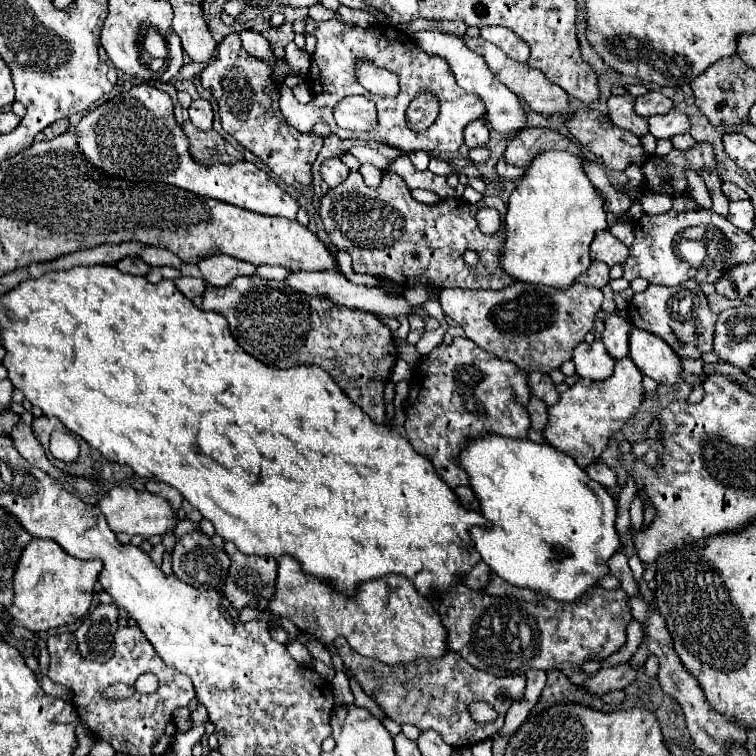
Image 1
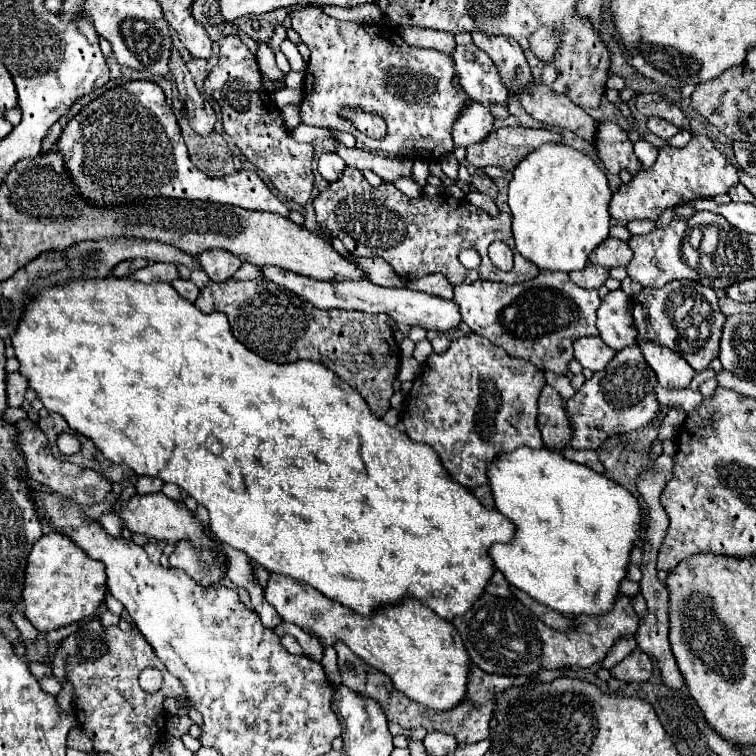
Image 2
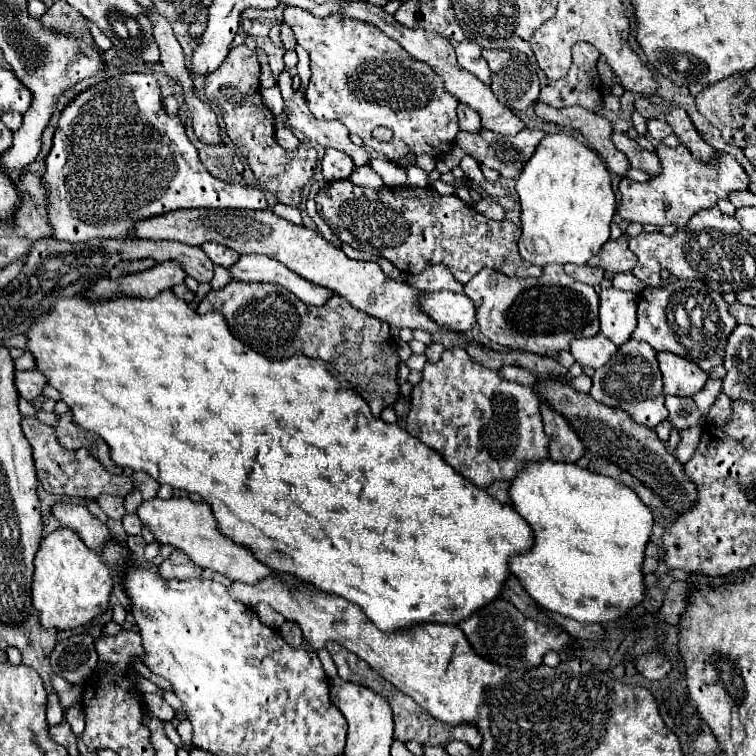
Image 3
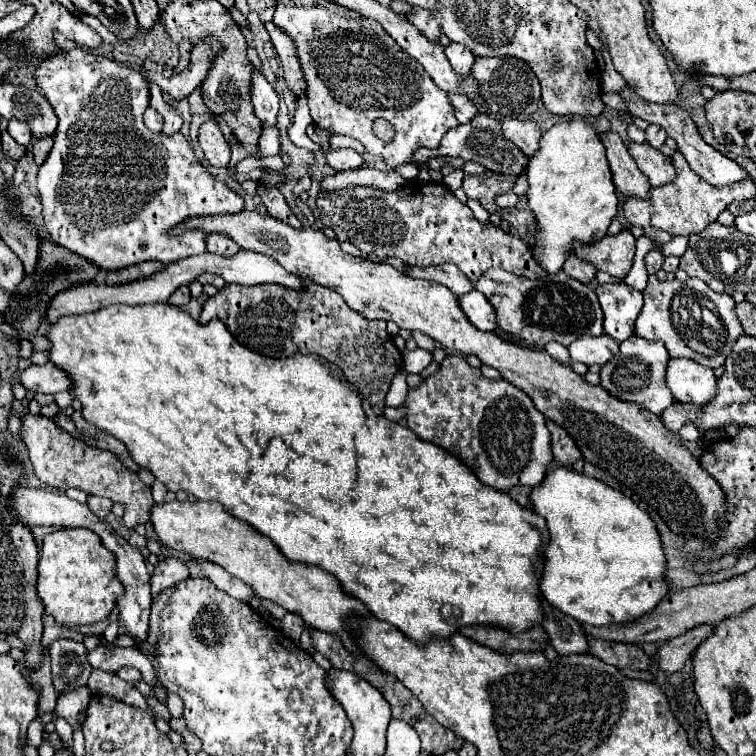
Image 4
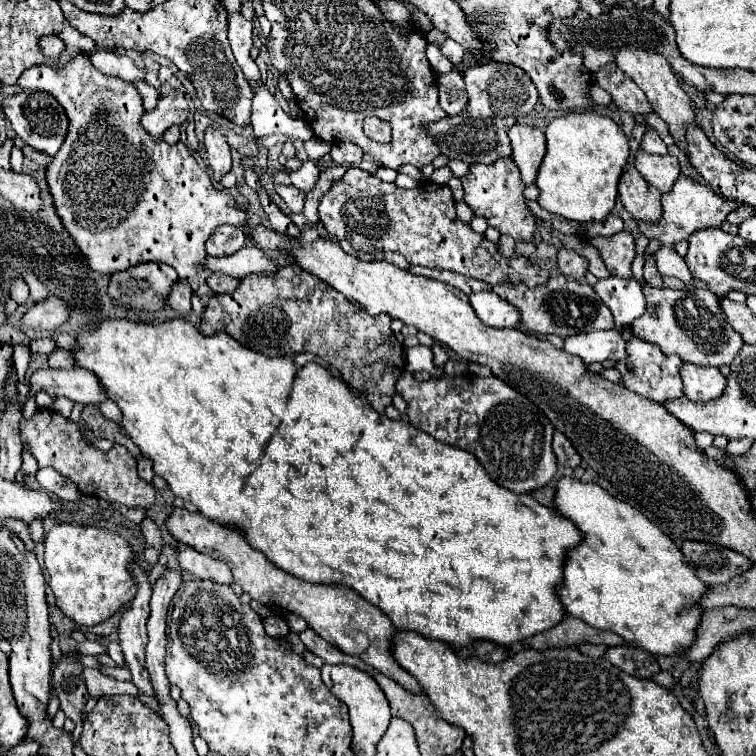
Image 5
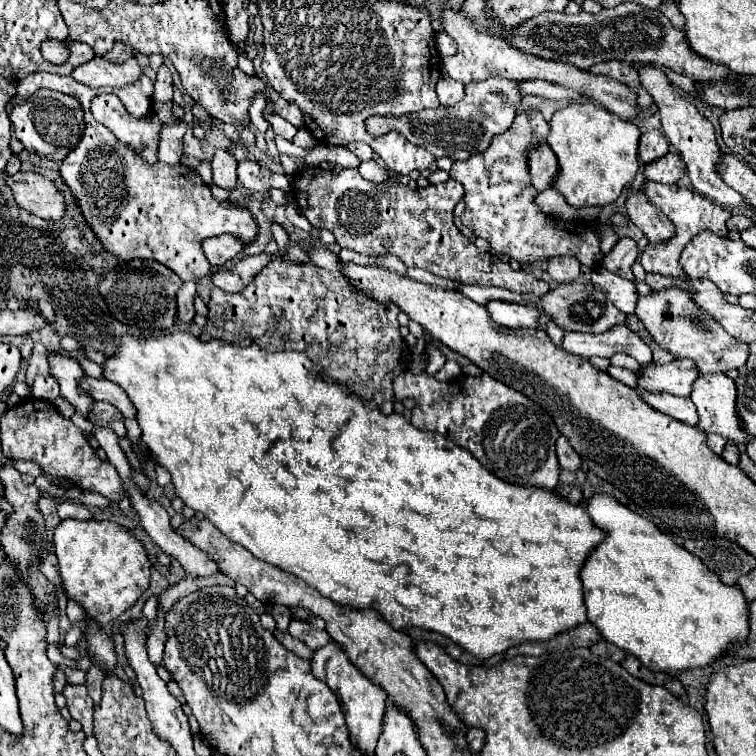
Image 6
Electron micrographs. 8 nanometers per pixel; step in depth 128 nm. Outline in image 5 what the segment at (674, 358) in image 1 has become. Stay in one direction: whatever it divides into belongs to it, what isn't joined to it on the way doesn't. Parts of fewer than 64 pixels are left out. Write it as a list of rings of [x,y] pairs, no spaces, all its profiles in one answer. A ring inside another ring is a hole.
[[[684,362],[682,366],[682,382],[684,396],[694,402],[718,400],[726,388],[726,378],[718,368],[696,366],[690,362]]]

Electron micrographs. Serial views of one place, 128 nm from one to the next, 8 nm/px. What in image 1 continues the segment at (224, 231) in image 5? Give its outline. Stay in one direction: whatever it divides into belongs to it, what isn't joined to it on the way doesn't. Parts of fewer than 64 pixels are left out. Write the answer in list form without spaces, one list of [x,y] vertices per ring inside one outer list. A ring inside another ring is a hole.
[[[212,254],[204,260],[200,260],[198,264],[204,280],[212,286],[226,286],[232,278],[244,274],[244,276],[252,276],[256,266],[250,262],[242,262],[236,260],[232,256],[224,256],[224,254]]]

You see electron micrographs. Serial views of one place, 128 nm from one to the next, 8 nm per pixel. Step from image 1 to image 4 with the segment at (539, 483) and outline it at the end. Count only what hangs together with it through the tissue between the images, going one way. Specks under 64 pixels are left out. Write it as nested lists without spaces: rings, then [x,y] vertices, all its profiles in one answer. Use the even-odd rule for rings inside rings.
[[[556,468],[550,472],[540,486],[530,494],[534,510],[546,518],[552,540],[544,550],[544,576],[540,580],[540,590],[546,602],[564,614],[572,616],[580,624],[606,626],[606,624],[626,624],[646,616],[668,596],[670,582],[666,580],[666,556],[662,548],[662,536],[656,530],[654,520],[636,506],[630,498],[618,490],[602,484],[596,478],[588,478],[568,468]]]

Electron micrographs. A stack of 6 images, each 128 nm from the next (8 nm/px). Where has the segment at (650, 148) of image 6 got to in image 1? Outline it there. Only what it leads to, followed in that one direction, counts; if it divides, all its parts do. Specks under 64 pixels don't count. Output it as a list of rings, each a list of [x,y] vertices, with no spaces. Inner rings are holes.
[[[678,108],[670,110],[668,114],[648,118],[648,124],[650,124],[650,134],[656,138],[672,138],[676,134],[686,134],[690,130],[688,116]]]

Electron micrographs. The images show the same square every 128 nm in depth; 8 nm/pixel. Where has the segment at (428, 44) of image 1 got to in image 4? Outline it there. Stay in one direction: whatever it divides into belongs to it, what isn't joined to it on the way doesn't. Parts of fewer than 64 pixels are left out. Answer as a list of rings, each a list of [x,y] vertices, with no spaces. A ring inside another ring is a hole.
[[[448,44],[446,48],[444,48],[444,52],[446,52],[446,56],[448,56],[448,62],[452,64],[452,70],[458,74],[458,76],[466,76],[468,72],[470,72],[470,68],[472,68],[472,64],[474,64],[474,54],[468,50],[468,48],[464,48],[462,44]]]

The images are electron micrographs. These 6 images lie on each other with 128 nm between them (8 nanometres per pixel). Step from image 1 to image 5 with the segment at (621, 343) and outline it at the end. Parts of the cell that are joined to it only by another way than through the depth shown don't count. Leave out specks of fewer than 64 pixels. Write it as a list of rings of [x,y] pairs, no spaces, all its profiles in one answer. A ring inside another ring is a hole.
[[[608,276],[598,280],[594,290],[602,298],[602,302],[612,310],[616,320],[616,330],[632,324],[632,320],[642,316],[642,312],[646,310],[642,286],[634,278],[624,280],[624,278]]]

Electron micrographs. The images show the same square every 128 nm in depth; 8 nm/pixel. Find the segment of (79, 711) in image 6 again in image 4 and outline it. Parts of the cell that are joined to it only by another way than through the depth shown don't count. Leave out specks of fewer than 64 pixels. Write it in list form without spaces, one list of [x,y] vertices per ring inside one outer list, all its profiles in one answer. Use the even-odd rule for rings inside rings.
[[[56,640],[48,648],[52,660],[52,678],[58,694],[86,686],[92,666],[86,658],[86,648],[76,640]]]

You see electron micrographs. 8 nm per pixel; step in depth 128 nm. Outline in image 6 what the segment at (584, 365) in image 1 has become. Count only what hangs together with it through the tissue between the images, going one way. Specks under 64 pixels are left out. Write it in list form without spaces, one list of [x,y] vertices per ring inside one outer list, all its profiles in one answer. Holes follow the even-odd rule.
[[[624,324],[602,332],[602,334],[584,334],[584,332],[566,332],[562,340],[562,348],[570,354],[592,358],[604,356],[610,358],[616,352],[626,352],[634,356],[640,364],[652,362],[652,350],[646,342],[640,340],[638,334],[628,330]]]

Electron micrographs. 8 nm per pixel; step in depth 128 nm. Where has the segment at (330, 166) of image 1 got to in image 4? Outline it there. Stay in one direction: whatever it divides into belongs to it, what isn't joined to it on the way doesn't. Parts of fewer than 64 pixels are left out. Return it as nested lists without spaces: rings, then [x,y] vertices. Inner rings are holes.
[[[340,148],[340,150],[330,150],[326,154],[328,158],[328,164],[334,168],[334,170],[354,170],[354,168],[360,168],[364,164],[364,158],[362,154],[358,154],[356,150],[352,148]]]

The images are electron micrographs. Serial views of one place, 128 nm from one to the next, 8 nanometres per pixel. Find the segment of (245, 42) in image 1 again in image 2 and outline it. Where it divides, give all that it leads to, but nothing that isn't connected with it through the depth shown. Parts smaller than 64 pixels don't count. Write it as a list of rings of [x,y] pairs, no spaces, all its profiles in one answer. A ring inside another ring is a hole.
[[[260,42],[260,48],[258,48],[258,64],[260,64],[260,70],[262,74],[266,74],[270,80],[274,82],[284,82],[286,74],[276,66],[276,60],[274,60],[274,52],[264,44]]]

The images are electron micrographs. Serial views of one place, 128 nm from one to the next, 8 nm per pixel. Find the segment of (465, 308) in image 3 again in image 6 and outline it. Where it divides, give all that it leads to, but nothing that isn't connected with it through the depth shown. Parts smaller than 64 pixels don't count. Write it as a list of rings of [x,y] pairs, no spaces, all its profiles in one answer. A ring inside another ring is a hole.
[[[492,300],[486,304],[492,320],[500,326],[506,328],[538,328],[540,324],[540,308],[532,306],[522,306],[522,304],[510,304],[510,302],[500,302]]]

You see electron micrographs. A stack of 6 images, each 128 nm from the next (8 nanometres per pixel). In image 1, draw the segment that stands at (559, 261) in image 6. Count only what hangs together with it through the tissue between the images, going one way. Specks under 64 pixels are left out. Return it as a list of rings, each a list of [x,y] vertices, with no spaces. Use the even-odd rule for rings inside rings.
[[[592,262],[590,268],[584,274],[580,274],[578,282],[586,284],[586,286],[594,286],[594,288],[604,288],[610,280],[608,272],[610,272],[610,268],[604,262]]]

